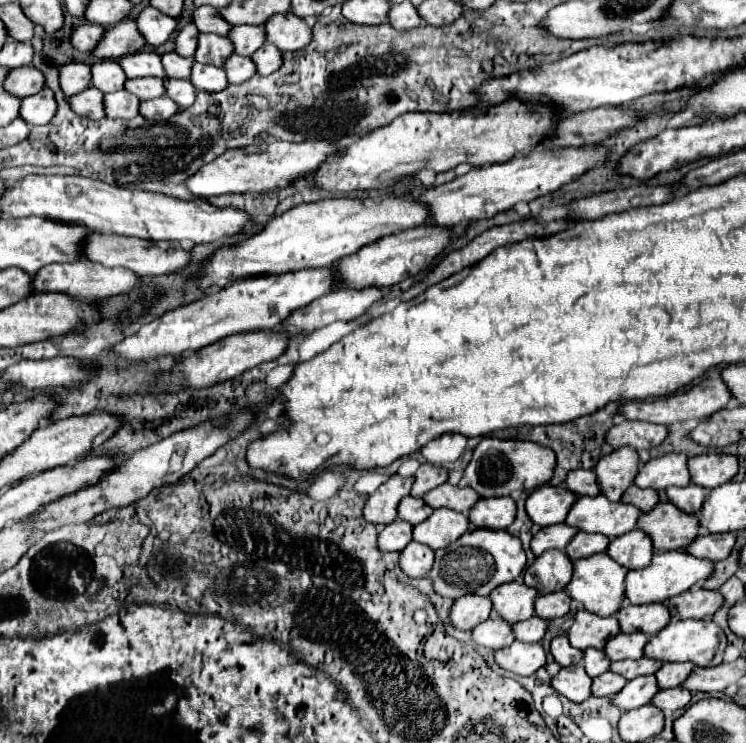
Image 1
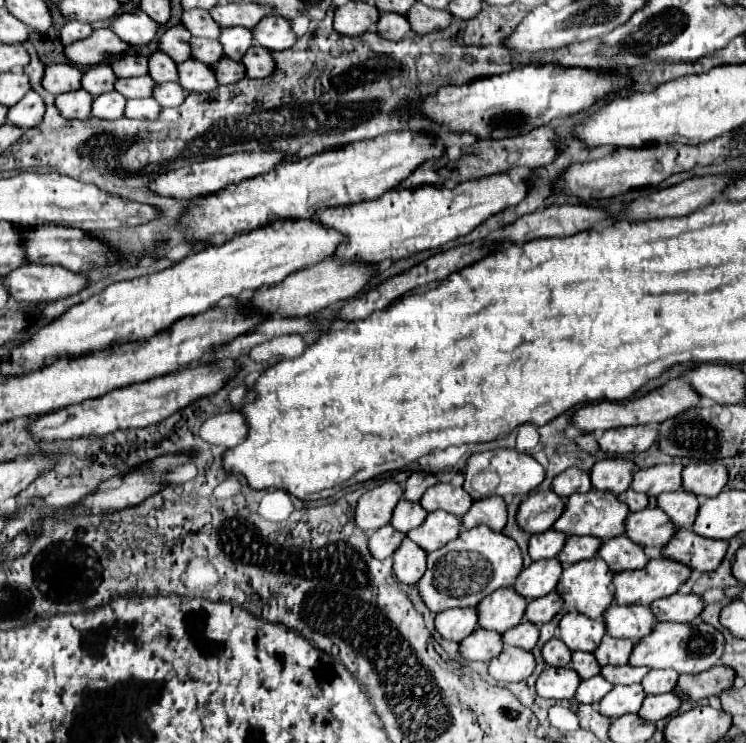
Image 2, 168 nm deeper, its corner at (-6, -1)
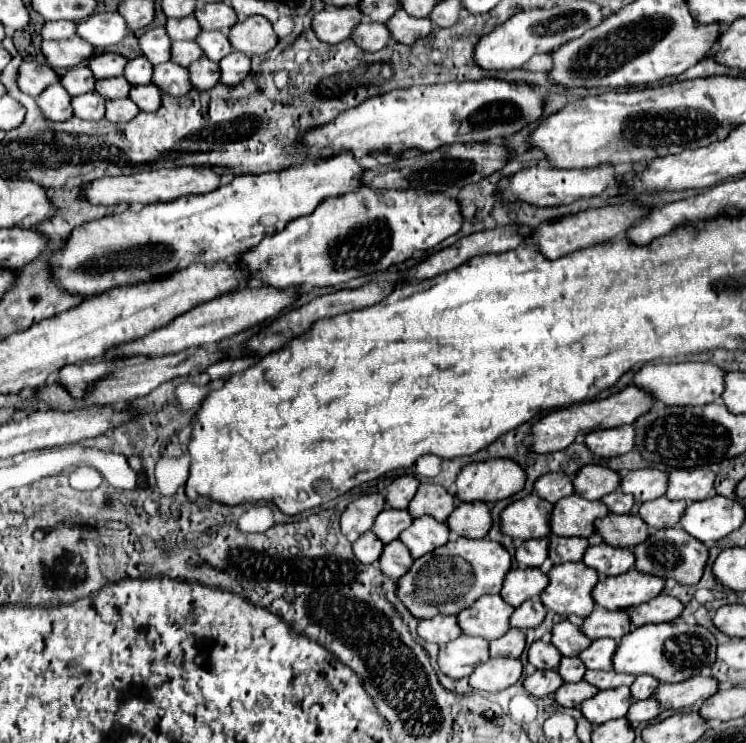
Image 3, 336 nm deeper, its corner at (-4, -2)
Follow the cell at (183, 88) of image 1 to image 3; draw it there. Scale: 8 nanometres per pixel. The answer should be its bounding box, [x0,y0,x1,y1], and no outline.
[130,84,162,112]

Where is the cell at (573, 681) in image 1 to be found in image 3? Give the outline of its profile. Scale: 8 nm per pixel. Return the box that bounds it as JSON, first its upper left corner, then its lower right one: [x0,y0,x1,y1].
[524,670,564,698]

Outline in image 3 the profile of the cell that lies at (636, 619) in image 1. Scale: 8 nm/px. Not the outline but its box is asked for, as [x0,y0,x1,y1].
[582,608,632,640]

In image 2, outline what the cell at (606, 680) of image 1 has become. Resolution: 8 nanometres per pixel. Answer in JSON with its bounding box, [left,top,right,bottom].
[574,675,612,705]

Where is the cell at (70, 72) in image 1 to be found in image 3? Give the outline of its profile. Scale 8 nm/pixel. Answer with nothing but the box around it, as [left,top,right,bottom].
[18,62,60,98]

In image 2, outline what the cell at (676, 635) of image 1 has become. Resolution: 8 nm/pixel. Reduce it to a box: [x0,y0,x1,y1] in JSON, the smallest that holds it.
[628,623,718,673]

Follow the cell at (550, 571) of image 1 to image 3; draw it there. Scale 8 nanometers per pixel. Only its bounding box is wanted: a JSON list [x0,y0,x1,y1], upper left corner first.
[500,568,550,608]

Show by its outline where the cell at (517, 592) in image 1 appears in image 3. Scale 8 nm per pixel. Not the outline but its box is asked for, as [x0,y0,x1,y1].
[456,594,514,640]

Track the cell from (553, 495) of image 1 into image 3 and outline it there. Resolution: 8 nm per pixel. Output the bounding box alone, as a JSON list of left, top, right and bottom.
[500,494,552,540]

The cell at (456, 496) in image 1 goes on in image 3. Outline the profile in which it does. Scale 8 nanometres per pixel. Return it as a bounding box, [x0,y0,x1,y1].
[408,484,456,522]

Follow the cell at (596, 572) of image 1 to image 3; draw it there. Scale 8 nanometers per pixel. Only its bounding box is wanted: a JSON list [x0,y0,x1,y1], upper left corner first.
[542,562,598,618]

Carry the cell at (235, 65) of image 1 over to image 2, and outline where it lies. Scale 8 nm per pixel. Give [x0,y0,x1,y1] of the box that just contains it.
[214,57,244,85]

